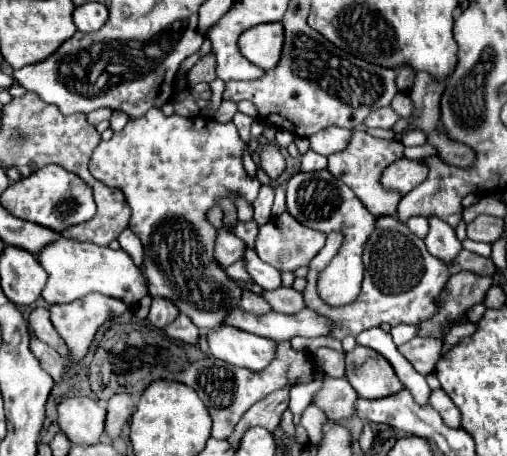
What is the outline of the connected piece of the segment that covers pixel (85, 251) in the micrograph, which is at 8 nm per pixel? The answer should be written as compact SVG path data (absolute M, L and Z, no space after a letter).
M59 238L51 246L45 246L37 260L45 268L47 284L41 296L49 304L65 304L77 298L83 298L91 292L99 292L111 298L125 302L127 306L135 306L143 296L147 296L147 280L143 270L133 262L133 258L123 250L111 250L109 246L95 246L91 242L75 242L67 238Z

